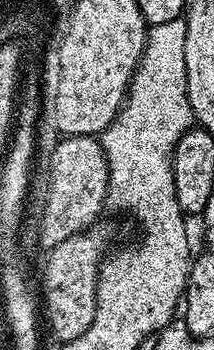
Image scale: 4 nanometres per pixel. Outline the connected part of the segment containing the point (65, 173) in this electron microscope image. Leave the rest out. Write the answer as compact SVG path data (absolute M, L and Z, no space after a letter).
M63 136L62 141L50 153L50 182L46 185L46 202L38 217L38 237L53 247L72 239L72 235L84 233L95 224L102 209L107 208L108 159L102 150L101 140L93 137Z

